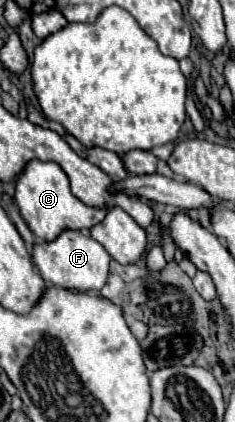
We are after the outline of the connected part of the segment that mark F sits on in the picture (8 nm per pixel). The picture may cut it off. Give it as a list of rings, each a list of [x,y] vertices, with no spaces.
[[[62,231],[62,235],[44,245],[34,245],[32,261],[36,269],[40,271],[42,279],[58,289],[88,293],[88,291],[100,291],[110,275],[110,253],[96,243],[88,233],[84,231]]]

